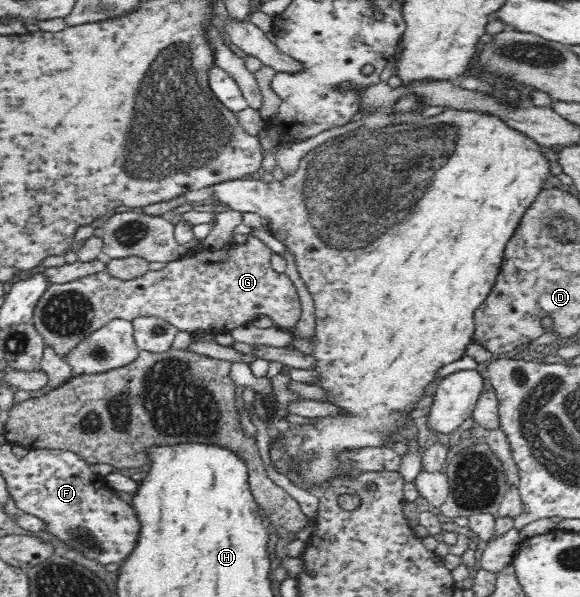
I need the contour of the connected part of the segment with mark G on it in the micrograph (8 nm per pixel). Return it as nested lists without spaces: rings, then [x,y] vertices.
[[[248,234],[248,241],[246,244],[230,244],[221,250],[212,251],[204,249],[202,251],[189,252],[188,255],[176,260],[174,262],[169,262],[166,268],[158,271],[148,271],[145,272],[142,276],[134,279],[116,279],[112,275],[108,274],[105,270],[96,274],[90,274],[84,276],[85,278],[80,278],[79,280],[74,280],[73,282],[68,282],[65,284],[52,284],[48,286],[46,293],[40,298],[40,301],[36,305],[36,308],[33,312],[32,323],[35,326],[35,329],[38,331],[38,334],[41,334],[44,339],[45,346],[51,346],[52,350],[58,355],[61,359],[64,360],[65,357],[69,356],[69,353],[72,353],[72,348],[76,344],[80,344],[84,338],[88,338],[92,332],[100,330],[102,326],[106,326],[108,322],[115,318],[128,319],[130,322],[133,318],[139,316],[156,316],[162,317],[168,321],[168,323],[176,326],[179,330],[186,330],[191,334],[194,333],[207,333],[207,332],[229,332],[233,328],[244,327],[245,325],[250,324],[253,320],[256,320],[258,316],[268,316],[272,320],[272,324],[278,329],[283,330],[292,330],[292,327],[298,322],[300,318],[300,301],[297,294],[297,290],[294,287],[294,284],[290,281],[290,278],[282,272],[276,272],[272,269],[271,266],[271,257],[273,256],[272,250],[260,241],[256,236],[251,236]]]

